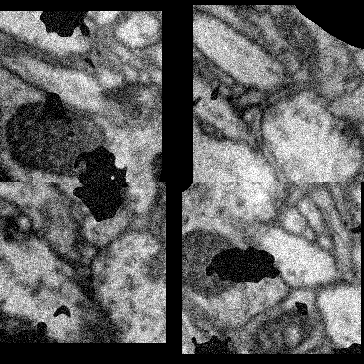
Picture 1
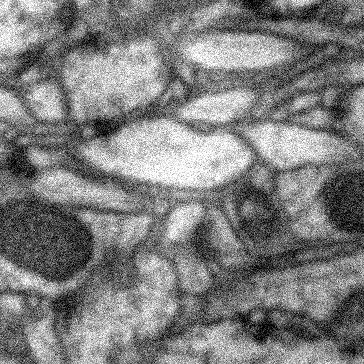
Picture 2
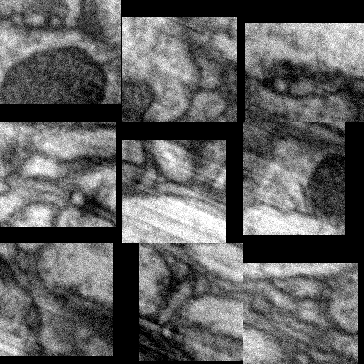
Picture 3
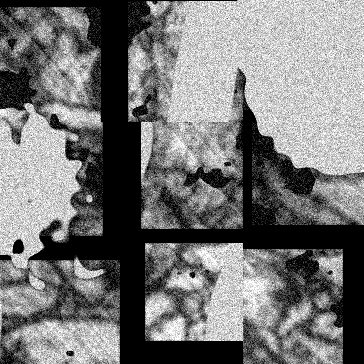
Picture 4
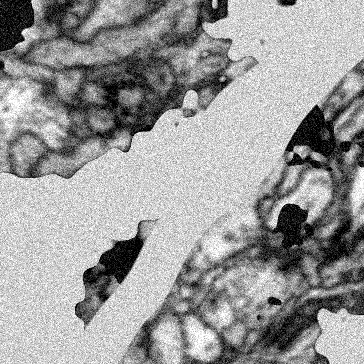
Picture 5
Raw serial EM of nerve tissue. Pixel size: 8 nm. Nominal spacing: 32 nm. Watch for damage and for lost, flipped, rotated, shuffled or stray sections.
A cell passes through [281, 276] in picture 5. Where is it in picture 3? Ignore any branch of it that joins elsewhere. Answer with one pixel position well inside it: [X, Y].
[84, 258]

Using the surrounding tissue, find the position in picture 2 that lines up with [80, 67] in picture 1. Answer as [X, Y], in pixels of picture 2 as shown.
[67, 167]

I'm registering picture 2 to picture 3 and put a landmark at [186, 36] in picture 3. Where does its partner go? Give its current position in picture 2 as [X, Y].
[163, 344]

